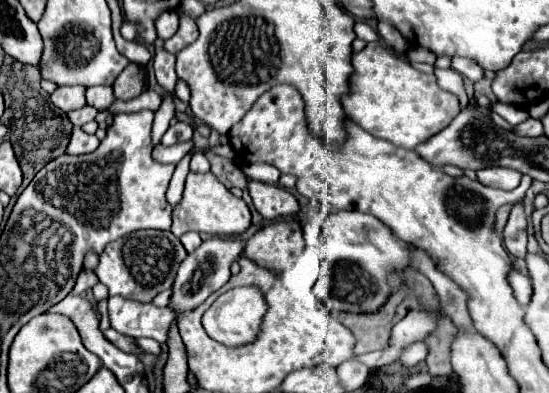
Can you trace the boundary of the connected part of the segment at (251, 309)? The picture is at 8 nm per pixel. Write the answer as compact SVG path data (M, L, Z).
M243 286L243 288L229 290L229 292L221 294L213 302L213 306L207 310L205 332L207 332L207 336L211 336L215 342L219 342L223 346L251 344L259 336L261 322L263 322L263 316L267 314L267 310L269 310L269 304L265 302L265 296L257 286Z

